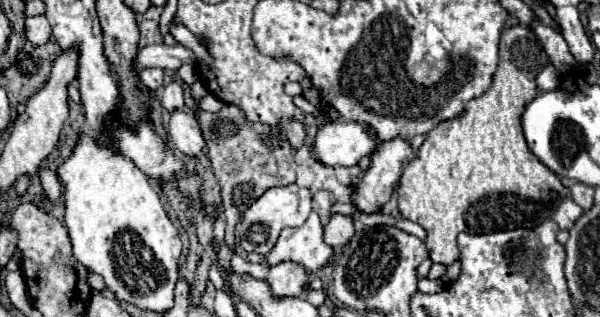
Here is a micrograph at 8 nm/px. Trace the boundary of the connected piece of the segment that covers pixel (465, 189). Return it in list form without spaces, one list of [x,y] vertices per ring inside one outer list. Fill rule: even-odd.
[[[525,25],[505,29],[499,45],[499,67],[489,91],[479,99],[469,101],[459,117],[443,121],[431,129],[415,157],[407,163],[399,181],[399,211],[403,217],[419,223],[427,231],[427,249],[433,263],[451,265],[459,259],[457,235],[461,231],[491,233],[521,227],[533,229],[553,217],[561,197],[569,197],[569,189],[561,179],[531,153],[521,127],[525,105],[539,95],[535,77],[545,65],[547,53],[531,29]]]

